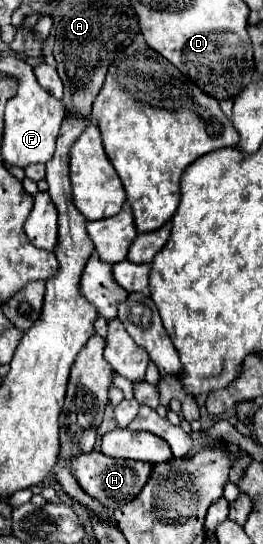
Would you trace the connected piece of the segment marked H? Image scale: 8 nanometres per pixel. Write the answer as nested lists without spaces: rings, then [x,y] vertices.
[[[93,449],[91,453],[85,455],[77,455],[77,459],[69,459],[69,463],[65,463],[65,467],[69,467],[69,471],[73,471],[79,487],[89,493],[93,499],[97,499],[101,505],[105,505],[105,509],[113,511],[115,507],[119,507],[121,503],[131,501],[147,483],[153,465],[151,463],[143,463],[143,461],[129,461],[129,459],[113,459],[107,455],[101,455],[99,449]]]

